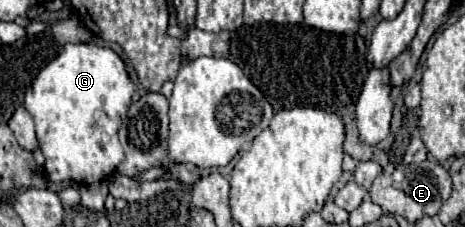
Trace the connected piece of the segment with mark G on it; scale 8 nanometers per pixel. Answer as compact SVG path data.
M66 44L62 54L40 70L24 98L24 106L36 122L36 134L46 158L44 168L48 180L94 184L110 178L116 172L116 166L124 158L118 130L122 125L122 118L128 112L134 92L136 84L132 82L126 64L112 48L100 48L94 44Z

